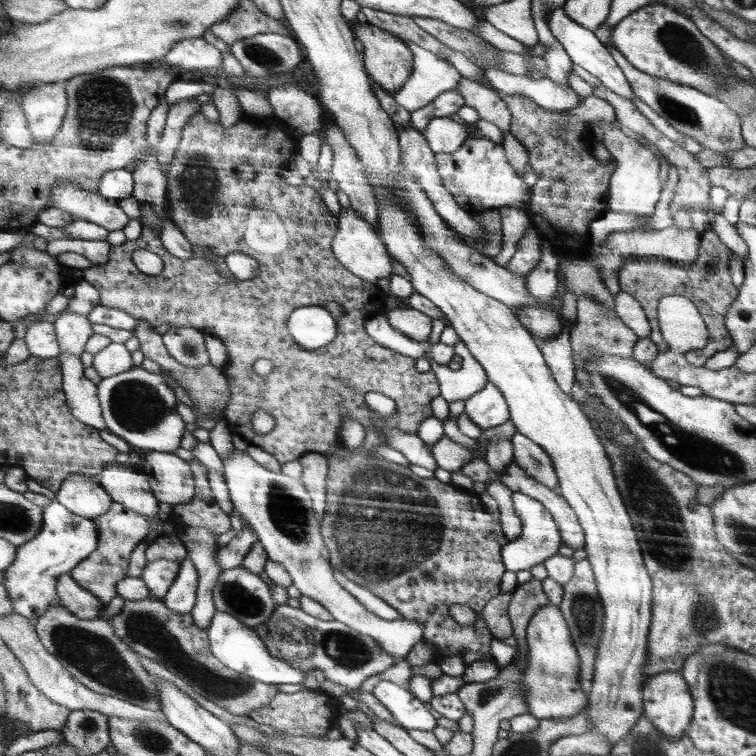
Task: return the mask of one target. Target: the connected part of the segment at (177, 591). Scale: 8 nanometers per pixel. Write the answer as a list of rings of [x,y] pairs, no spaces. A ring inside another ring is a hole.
[[[190,558],[181,564],[181,574],[177,582],[165,596],[164,602],[174,611],[190,613],[196,606],[199,574]]]

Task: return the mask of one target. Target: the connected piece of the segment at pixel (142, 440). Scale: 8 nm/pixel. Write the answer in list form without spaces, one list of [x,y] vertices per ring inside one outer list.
[[[140,365],[105,378],[99,384],[99,397],[108,429],[137,451],[174,453],[182,448],[187,424],[178,412],[178,398],[168,380],[163,372],[150,372]]]

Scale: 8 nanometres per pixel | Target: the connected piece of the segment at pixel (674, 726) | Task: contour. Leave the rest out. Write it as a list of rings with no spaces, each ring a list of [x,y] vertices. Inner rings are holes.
[[[676,671],[654,675],[649,678],[642,689],[642,697],[644,698],[645,715],[661,730],[661,733],[671,741],[681,739],[681,736],[688,730],[693,720],[693,712],[696,710],[696,703],[685,678]]]

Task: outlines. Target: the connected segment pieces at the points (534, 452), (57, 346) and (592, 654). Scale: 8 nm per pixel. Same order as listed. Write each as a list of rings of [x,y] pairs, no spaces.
[[[519,434],[512,436],[510,443],[513,461],[516,461],[518,466],[538,484],[544,484],[546,488],[558,492],[561,482],[558,481],[552,458],[542,446]]]
[[[38,321],[28,329],[27,338],[33,355],[47,359],[62,355],[61,342],[55,323]]]
[[[587,559],[576,563],[573,578],[563,585],[563,597],[558,608],[561,609],[569,625],[573,643],[576,645],[578,656],[581,659],[579,684],[582,687],[582,691],[589,694],[595,674],[595,660],[597,660],[599,644],[602,643],[603,638],[605,609],[600,592],[598,592],[597,579],[593,572],[592,564]]]

